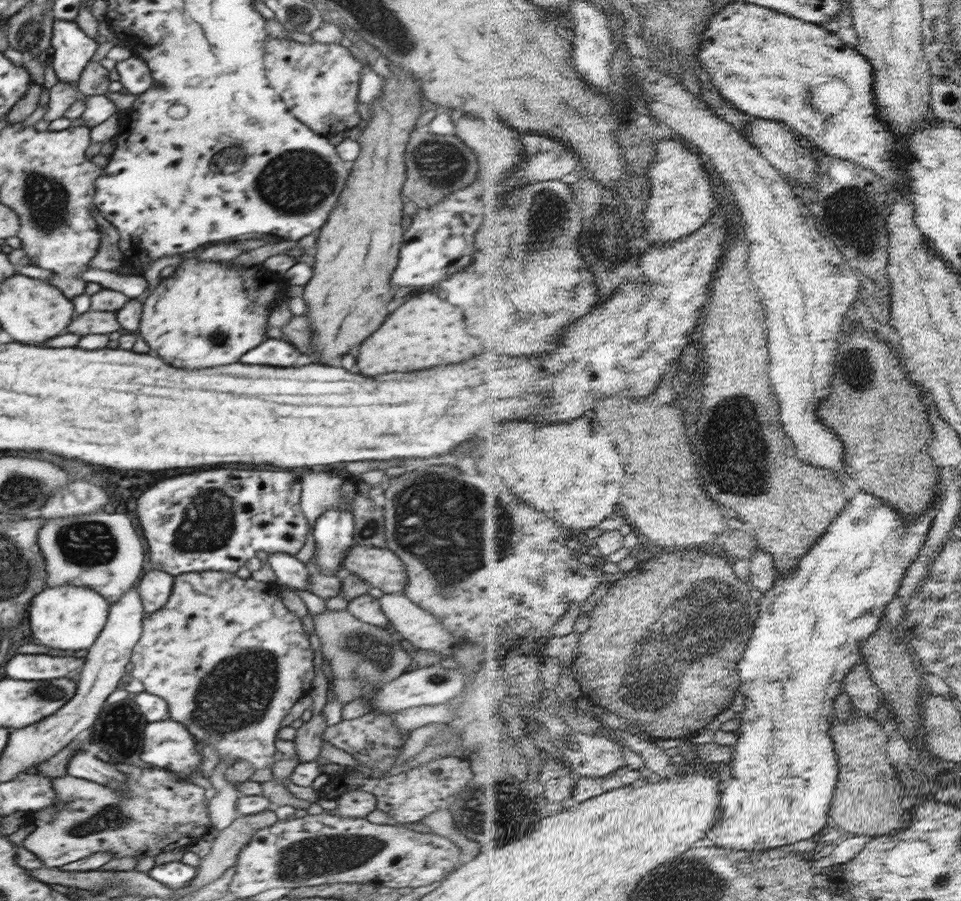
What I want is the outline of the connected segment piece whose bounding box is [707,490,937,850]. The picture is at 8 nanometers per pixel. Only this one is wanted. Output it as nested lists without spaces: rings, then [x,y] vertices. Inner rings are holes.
[[[861,490],[850,502],[844,512],[830,525],[828,532],[820,540],[820,544],[812,549],[806,557],[800,561],[794,574],[784,577],[780,575],[779,580],[760,599],[761,619],[755,628],[748,650],[744,653],[739,664],[743,685],[741,691],[747,698],[747,709],[742,714],[741,734],[736,746],[736,756],[732,764],[732,772],[728,774],[731,784],[723,791],[723,814],[719,824],[707,834],[707,837],[715,842],[714,846],[722,848],[734,848],[736,850],[766,850],[780,848],[786,844],[796,844],[802,840],[810,840],[818,836],[826,826],[833,823],[831,808],[835,801],[835,792],[839,786],[841,766],[839,765],[839,754],[837,744],[832,736],[832,721],[836,710],[836,699],[845,692],[846,677],[852,672],[856,665],[864,662],[863,642],[871,636],[875,636],[883,626],[883,618],[886,615],[888,604],[899,596],[899,590],[903,588],[904,581],[912,565],[923,554],[928,545],[929,532],[932,529],[933,518],[935,518],[935,504],[932,503],[928,510],[917,519],[909,521],[895,506],[886,502],[882,497]]]

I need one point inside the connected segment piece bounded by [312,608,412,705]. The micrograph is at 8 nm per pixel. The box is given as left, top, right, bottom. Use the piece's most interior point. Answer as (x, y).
(362, 657)

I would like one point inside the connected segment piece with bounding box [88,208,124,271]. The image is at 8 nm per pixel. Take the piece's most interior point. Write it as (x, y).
(108, 257)

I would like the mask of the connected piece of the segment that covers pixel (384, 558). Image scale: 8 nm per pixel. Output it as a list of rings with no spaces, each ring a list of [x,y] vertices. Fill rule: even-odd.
[[[354,545],[347,550],[339,568],[359,576],[370,587],[380,588],[384,593],[402,593],[407,583],[402,561],[390,549]]]

